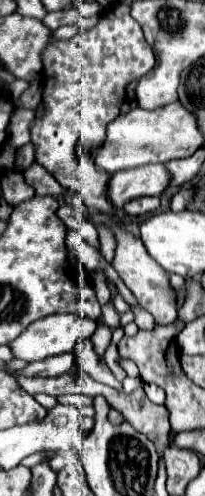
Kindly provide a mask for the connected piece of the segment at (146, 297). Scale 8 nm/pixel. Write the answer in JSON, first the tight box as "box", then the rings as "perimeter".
{"box":[93,214,177,324],"perimeter":[[[97,214],[93,220],[95,222],[107,222],[107,224],[113,226],[115,238],[117,238],[117,250],[115,250],[113,268],[117,270],[117,274],[125,282],[125,286],[135,294],[135,298],[141,304],[141,308],[145,308],[147,312],[151,312],[153,318],[159,324],[173,322],[177,318],[177,306],[175,306],[175,298],[173,298],[173,288],[169,284],[169,274],[145,252],[145,246],[141,244],[139,238],[135,238],[135,236],[127,234],[125,230],[117,228],[105,214]]]}

